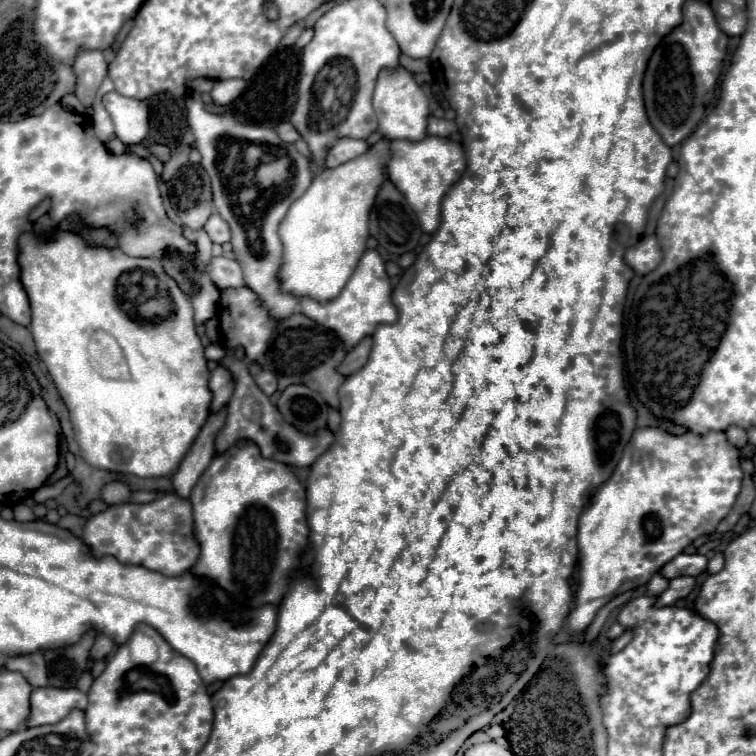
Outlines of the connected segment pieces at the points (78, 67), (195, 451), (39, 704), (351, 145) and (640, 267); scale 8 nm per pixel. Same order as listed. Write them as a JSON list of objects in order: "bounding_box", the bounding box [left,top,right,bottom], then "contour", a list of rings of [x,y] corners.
[{"bounding_box":[72,49,106,105],"contour":[[[78,49],[72,71],[76,75],[74,95],[84,105],[90,105],[96,97],[98,87],[102,85],[102,79],[106,77],[106,61],[102,57],[102,51]]]},{"bounding_box":[172,409,226,499],"contour":[[[226,409],[208,417],[206,425],[202,427],[194,445],[190,447],[188,455],[180,463],[178,471],[172,475],[172,491],[178,497],[184,497],[184,499],[190,497],[190,491],[198,483],[200,475],[206,471],[208,463],[212,461],[212,457],[214,457],[214,437],[220,431],[220,427],[224,425],[224,419],[226,419]]]},{"bounding_box":[26,687,88,727],"contour":[[[40,687],[30,695],[30,715],[26,727],[38,727],[46,723],[58,723],[72,709],[86,709],[88,697],[78,689],[56,689]]]},{"bounding_box":[326,139,368,167],"contour":[[[340,139],[326,155],[326,167],[338,167],[358,155],[362,155],[368,149],[366,141],[360,139]]]},{"bounding_box":[624,235,662,275],"contour":[[[644,235],[634,247],[630,247],[624,255],[624,261],[634,269],[638,275],[646,275],[648,271],[656,269],[662,261],[662,249],[658,245],[656,235]]]}]

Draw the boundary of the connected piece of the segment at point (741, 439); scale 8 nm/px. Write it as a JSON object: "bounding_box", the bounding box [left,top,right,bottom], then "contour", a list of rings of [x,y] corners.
{"bounding_box":[726,425,748,449],"contour":[[[730,425],[730,427],[726,429],[726,435],[728,435],[728,441],[730,441],[732,445],[736,445],[738,449],[748,443],[746,429],[742,429],[742,427],[738,427],[738,425]]]}

